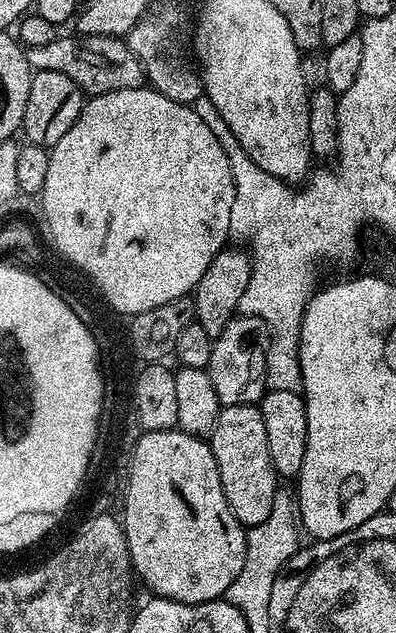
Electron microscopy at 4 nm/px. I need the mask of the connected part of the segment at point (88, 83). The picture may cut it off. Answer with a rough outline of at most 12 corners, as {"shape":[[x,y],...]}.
{"shape":[[58,36],[25,48],[34,71],[65,74],[84,95],[146,83],[115,36]]}

